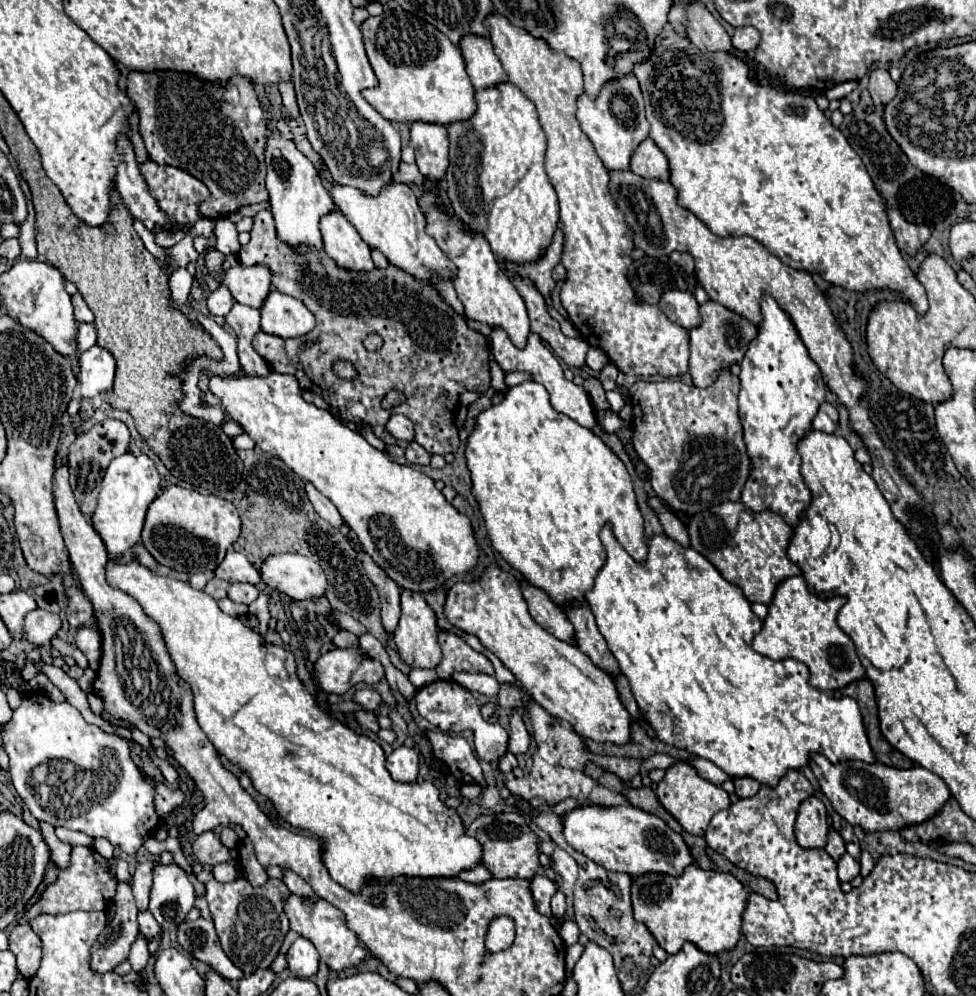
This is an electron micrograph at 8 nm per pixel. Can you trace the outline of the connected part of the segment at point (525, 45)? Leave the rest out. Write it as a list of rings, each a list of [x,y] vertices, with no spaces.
[[[490,13],[484,19],[488,29],[488,41],[492,43],[494,55],[502,63],[508,79],[520,87],[520,91],[536,105],[540,125],[548,137],[548,151],[546,151],[546,175],[556,189],[558,203],[560,203],[560,221],[564,229],[564,253],[562,265],[568,271],[564,281],[560,299],[564,309],[568,311],[570,321],[578,329],[578,333],[588,341],[588,345],[596,345],[604,349],[610,361],[622,371],[632,373],[638,377],[662,375],[662,377],[676,377],[688,371],[688,331],[680,325],[674,325],[660,313],[658,305],[636,303],[632,297],[632,285],[626,279],[626,271],[632,263],[632,235],[628,233],[628,225],[624,215],[616,205],[612,205],[612,197],[608,197],[608,169],[602,165],[600,157],[588,135],[580,129],[576,119],[576,97],[584,91],[580,63],[570,59],[566,53],[552,49],[544,39],[532,37],[526,29],[512,25],[504,15]]]

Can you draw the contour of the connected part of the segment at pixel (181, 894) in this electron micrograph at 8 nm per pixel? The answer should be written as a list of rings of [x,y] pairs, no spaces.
[[[156,863],[152,867],[152,889],[148,911],[162,929],[178,927],[194,907],[196,893],[182,867],[176,863]]]

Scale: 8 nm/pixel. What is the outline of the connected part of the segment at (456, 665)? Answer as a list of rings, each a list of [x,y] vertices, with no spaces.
[[[440,631],[438,639],[440,639],[440,647],[442,647],[442,661],[436,667],[440,679],[450,679],[452,673],[456,673],[456,671],[494,675],[494,667],[488,661],[488,657],[474,651],[458,635]]]

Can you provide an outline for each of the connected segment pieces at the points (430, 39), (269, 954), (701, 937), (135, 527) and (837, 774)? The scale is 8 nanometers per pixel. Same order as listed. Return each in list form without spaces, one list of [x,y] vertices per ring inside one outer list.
[[[396,7],[394,11],[386,11],[378,17],[368,17],[362,25],[364,45],[370,59],[370,65],[376,73],[378,85],[372,89],[364,89],[362,97],[388,121],[412,123],[412,121],[436,121],[440,125],[450,125],[452,121],[462,121],[472,115],[476,109],[476,101],[472,97],[474,85],[468,81],[468,73],[464,69],[464,59],[460,49],[448,41],[444,33],[440,33],[428,21]]]
[[[242,877],[230,883],[220,883],[212,879],[204,887],[206,887],[204,899],[208,901],[210,913],[214,917],[216,933],[230,961],[236,967],[240,967],[244,975],[254,973],[256,969],[270,967],[290,929],[288,917],[284,913],[284,903],[290,897],[290,889],[284,885],[284,881],[268,879],[266,885],[252,887]]]
[[[696,863],[688,865],[682,875],[646,873],[632,877],[632,909],[634,919],[644,923],[658,945],[674,955],[684,941],[696,941],[706,953],[720,953],[732,949],[740,939],[742,911],[748,899],[744,885],[730,873],[700,869]]]
[[[128,451],[116,457],[112,465],[106,469],[98,497],[98,507],[92,515],[92,525],[100,533],[102,541],[106,543],[110,557],[116,559],[126,549],[140,543],[140,531],[144,525],[146,509],[152,503],[152,497],[156,497],[156,493],[160,493],[160,475],[152,459],[146,455],[136,457]]]
[[[810,753],[808,761],[816,779],[820,781],[822,793],[830,799],[832,807],[844,817],[850,825],[860,825],[864,831],[886,831],[886,829],[902,829],[906,825],[922,823],[944,801],[950,797],[948,785],[924,767],[912,769],[896,769],[884,763],[864,763],[864,761],[840,761],[830,763],[822,753]]]

